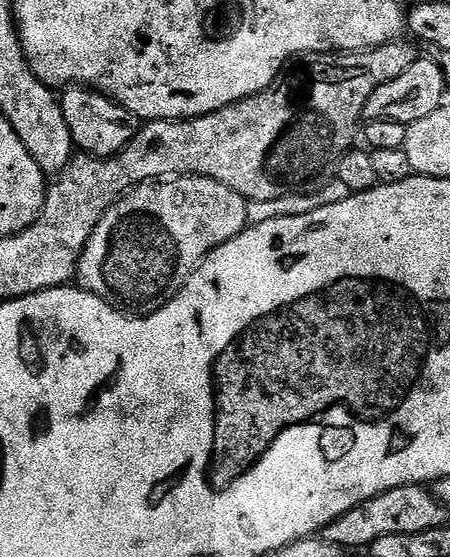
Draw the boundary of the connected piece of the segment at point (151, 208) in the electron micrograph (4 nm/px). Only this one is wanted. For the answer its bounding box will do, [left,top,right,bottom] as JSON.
[75,175,249,317]

